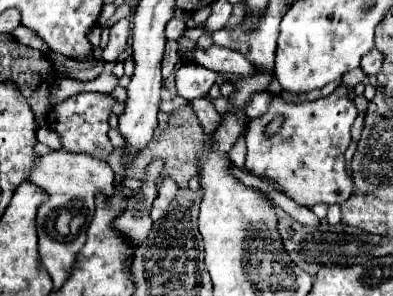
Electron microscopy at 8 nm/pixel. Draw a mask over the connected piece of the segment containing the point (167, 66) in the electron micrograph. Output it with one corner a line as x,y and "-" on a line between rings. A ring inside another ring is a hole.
168,42
164,60
162,60
162,76
170,76
178,64
178,42

